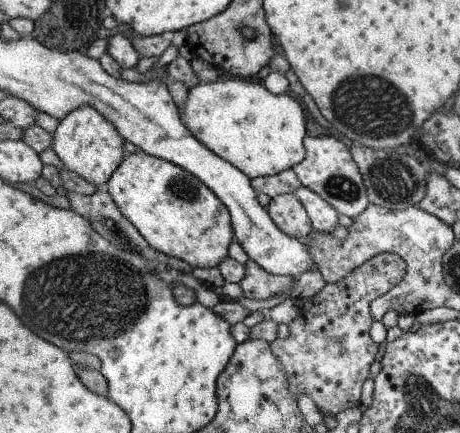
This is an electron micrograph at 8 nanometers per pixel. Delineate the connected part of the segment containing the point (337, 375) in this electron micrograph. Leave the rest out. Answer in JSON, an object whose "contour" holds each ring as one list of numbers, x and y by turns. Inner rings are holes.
{"contour":[[381,253,354,268,351,272,347,272,338,281,325,283,323,289,312,297,293,299,293,303,298,308,298,315,287,325,289,336,284,339,276,338,269,343,269,346,277,360,283,365,288,387,295,399,299,400,300,396,308,396,313,399,315,406,323,415,332,417,344,410,359,406,363,382,371,376,369,367,379,352,379,344,375,343,369,335,369,329,374,320,370,313,371,301,381,297,391,287,395,287,405,273,406,262,399,255]]}

